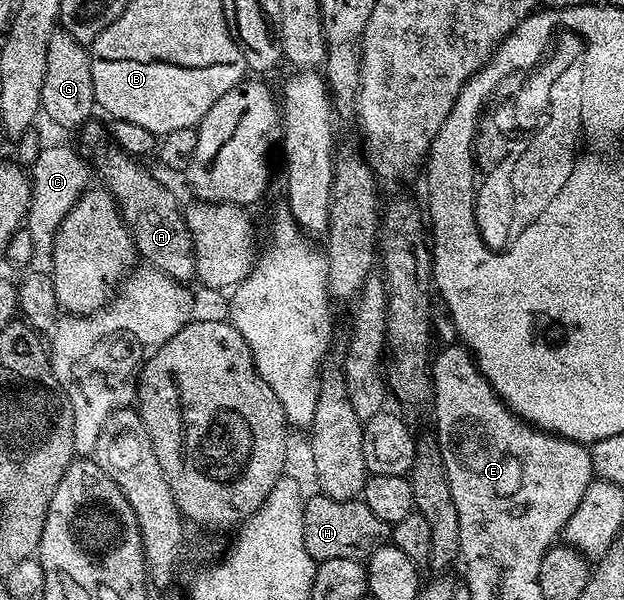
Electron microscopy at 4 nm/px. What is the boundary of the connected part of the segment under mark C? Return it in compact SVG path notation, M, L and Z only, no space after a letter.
M67 145L42 146L37 161L30 168L31 202L25 220L25 228L31 233L33 242L33 256L29 263L30 271L50 274L53 267L53 253L55 251L56 233L65 217L72 211L90 182L88 165L84 159Z

